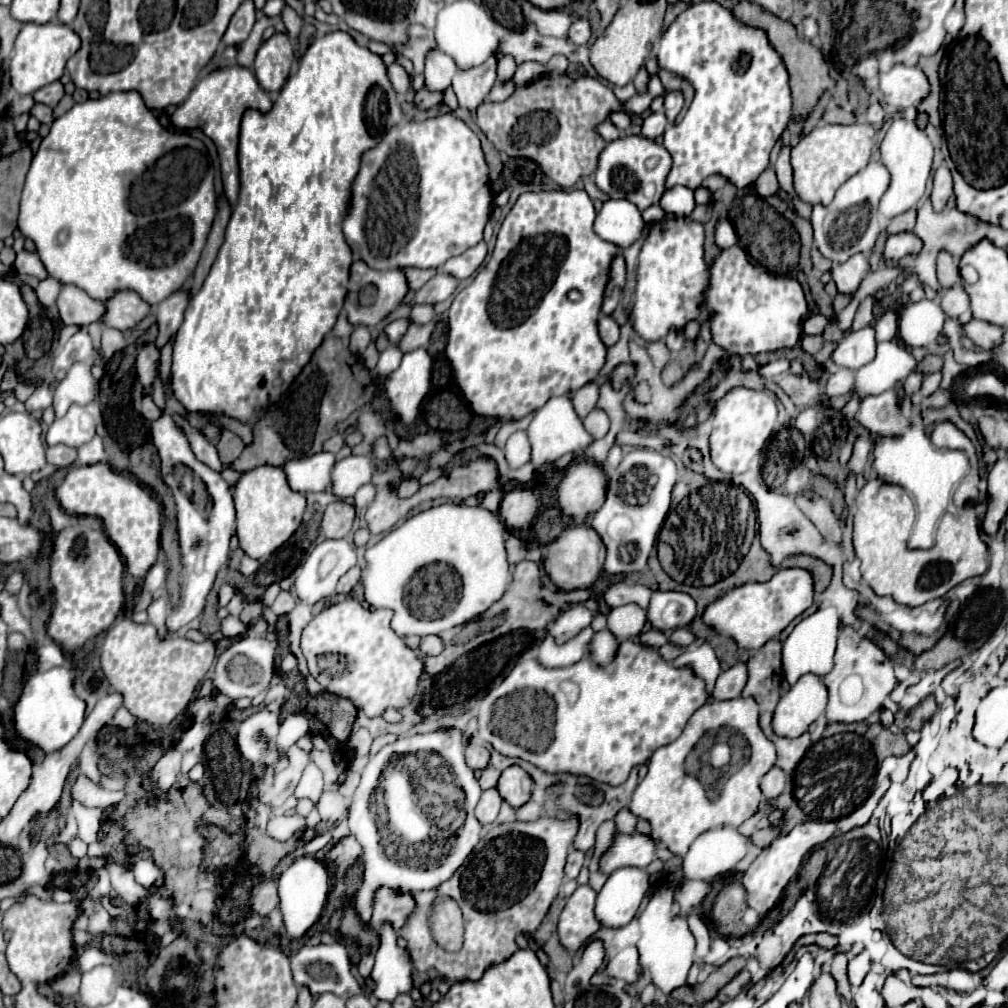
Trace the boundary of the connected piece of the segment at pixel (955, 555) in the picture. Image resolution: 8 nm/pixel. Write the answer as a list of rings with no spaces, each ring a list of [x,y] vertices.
[[[947,420],[935,424],[931,432],[931,442],[937,448],[965,452],[971,464],[969,476],[965,476],[965,482],[957,488],[953,496],[955,512],[947,512],[947,516],[943,516],[943,524],[939,524],[937,542],[933,548],[929,550],[909,548],[909,538],[917,520],[917,504],[915,498],[909,492],[905,492],[901,486],[887,484],[881,478],[869,478],[855,496],[857,512],[855,512],[853,544],[855,544],[855,554],[861,560],[863,580],[873,588],[875,594],[891,596],[897,604],[903,606],[921,606],[933,598],[941,598],[959,582],[973,576],[981,576],[989,566],[987,544],[979,536],[979,524],[973,510],[979,496],[977,490],[979,472],[977,472],[977,456],[973,442],[955,424]]]

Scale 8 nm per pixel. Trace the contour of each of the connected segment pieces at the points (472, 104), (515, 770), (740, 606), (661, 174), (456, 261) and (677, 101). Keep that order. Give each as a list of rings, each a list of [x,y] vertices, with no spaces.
[[[491,56],[485,64],[457,72],[453,78],[453,90],[459,98],[459,106],[467,110],[475,110],[489,94],[491,86],[495,84],[495,68],[497,68],[497,58]]]
[[[513,764],[501,772],[497,790],[505,802],[509,802],[513,808],[519,808],[531,798],[533,780],[521,766]]]
[[[779,568],[767,582],[743,584],[725,592],[703,612],[703,622],[713,630],[731,636],[739,648],[757,650],[771,638],[777,638],[791,620],[801,616],[813,604],[813,578],[803,568]]]
[[[625,134],[605,144],[593,176],[595,186],[609,198],[625,198],[637,204],[639,210],[645,210],[659,202],[665,190],[665,178],[669,170],[671,170],[671,156],[661,144],[643,136]]]
[[[481,242],[473,248],[469,248],[467,252],[455,256],[455,258],[449,258],[443,266],[441,266],[441,272],[457,278],[457,280],[467,280],[469,276],[475,274],[475,270],[483,264],[487,256],[487,244]]]
[[[669,92],[669,94],[665,94],[665,104],[663,104],[663,108],[665,108],[667,120],[673,124],[675,118],[677,118],[677,114],[679,114],[681,108],[683,108],[683,96],[681,96],[681,92]]]

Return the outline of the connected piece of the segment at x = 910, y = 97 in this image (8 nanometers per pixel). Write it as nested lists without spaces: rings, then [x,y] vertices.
[[[897,64],[887,72],[879,72],[879,90],[885,96],[885,102],[895,110],[905,110],[907,106],[917,106],[929,94],[929,82],[919,66],[903,66]]]

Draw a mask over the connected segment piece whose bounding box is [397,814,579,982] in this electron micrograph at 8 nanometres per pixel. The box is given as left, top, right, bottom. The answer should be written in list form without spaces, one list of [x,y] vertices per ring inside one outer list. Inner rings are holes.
[[[543,814],[543,816],[541,816],[541,818],[537,818],[537,820],[533,820],[533,822],[511,822],[511,824],[497,824],[497,826],[491,826],[491,830],[489,830],[489,832],[487,832],[487,834],[485,834],[485,836],[483,836],[483,838],[481,838],[481,840],[479,840],[479,844],[477,844],[477,848],[475,848],[475,850],[473,850],[473,852],[471,852],[471,856],[469,856],[469,858],[467,858],[467,860],[465,860],[465,864],[461,864],[461,868],[457,868],[457,872],[455,872],[455,874],[453,874],[453,876],[451,876],[451,878],[449,878],[449,880],[445,880],[445,884],[441,884],[441,886],[439,886],[439,888],[437,888],[437,890],[429,890],[429,892],[417,892],[417,894],[415,894],[415,900],[417,900],[417,906],[415,906],[415,910],[413,910],[413,914],[411,914],[411,916],[409,916],[409,918],[407,918],[407,922],[405,922],[405,924],[403,924],[403,926],[401,926],[401,928],[399,928],[399,932],[397,932],[397,934],[399,934],[399,936],[401,936],[401,938],[405,938],[405,940],[407,940],[407,950],[409,950],[409,954],[411,954],[411,960],[413,960],[413,964],[415,964],[415,970],[417,970],[417,972],[427,972],[427,970],[429,970],[429,968],[435,968],[435,970],[437,970],[437,972],[439,972],[439,974],[441,974],[441,976],[443,976],[443,978],[445,978],[445,980],[447,980],[447,982],[455,982],[455,980],[459,980],[459,982],[463,982],[463,980],[479,980],[479,978],[481,978],[481,976],[483,976],[483,972],[485,972],[485,970],[487,970],[487,968],[489,968],[489,966],[491,966],[491,964],[497,964],[497,962],[503,962],[503,960],[507,960],[507,958],[509,958],[509,956],[511,956],[511,954],[513,954],[513,952],[515,952],[515,950],[517,950],[517,944],[515,944],[515,936],[517,936],[517,934],[525,934],[525,932],[535,932],[535,930],[537,930],[537,928],[539,928],[539,924],[541,924],[541,920],[543,920],[543,916],[545,916],[545,914],[547,914],[547,910],[549,910],[549,906],[551,906],[551,902],[553,902],[553,900],[555,900],[555,898],[557,898],[557,894],[559,894],[559,888],[561,888],[561,882],[563,882],[563,866],[565,866],[565,858],[567,858],[567,854],[569,854],[569,848],[571,848],[571,844],[573,844],[573,838],[575,838],[575,834],[577,834],[577,828],[579,828],[579,818],[577,818],[577,816],[575,816],[575,814],[567,814],[567,816],[553,816],[553,814]],[[435,896],[451,896],[451,898],[453,898],[453,900],[457,900],[457,904],[459,904],[459,906],[461,906],[461,910],[463,910],[463,920],[465,920],[465,942],[463,942],[463,948],[461,948],[461,950],[459,950],[459,952],[447,952],[447,950],[443,950],[443,948],[439,948],[439,946],[437,946],[437,942],[435,942],[435,940],[433,940],[433,936],[431,936],[431,932],[429,932],[429,926],[427,926],[427,910],[429,910],[429,904],[431,904],[431,900],[427,900],[427,898],[435,898]]]

